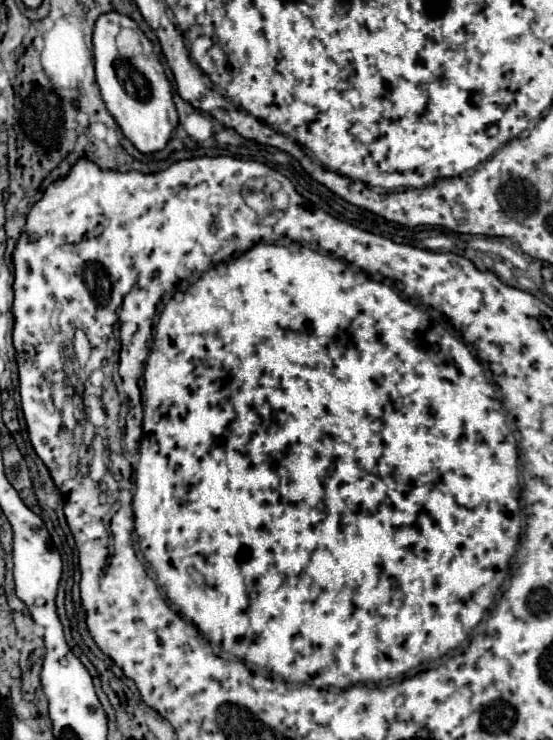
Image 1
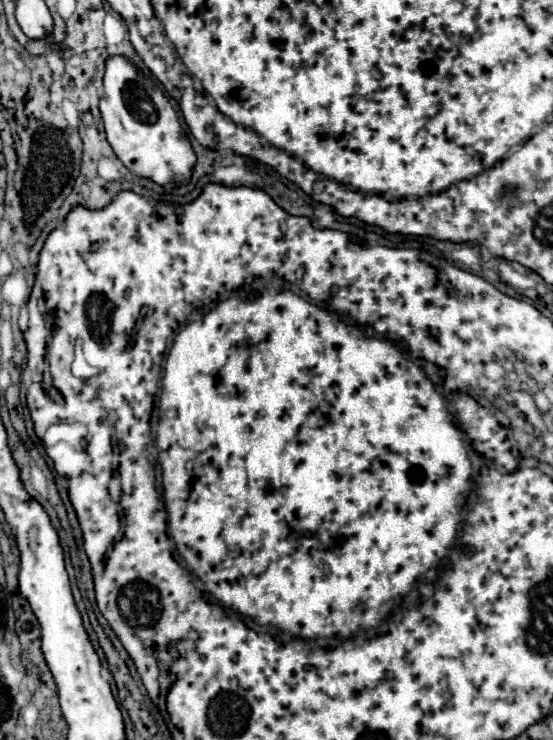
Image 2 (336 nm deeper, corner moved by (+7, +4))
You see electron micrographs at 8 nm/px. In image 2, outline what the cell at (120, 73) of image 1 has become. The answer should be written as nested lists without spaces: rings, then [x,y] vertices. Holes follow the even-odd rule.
[[[110,56],[104,72],[104,94],[100,98],[100,114],[106,126],[110,146],[122,164],[156,184],[170,184],[178,176],[190,180],[196,162],[190,140],[180,126],[178,114],[156,84],[140,74],[140,70],[126,56]]]

